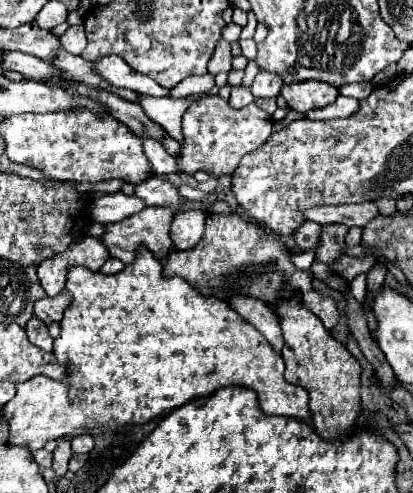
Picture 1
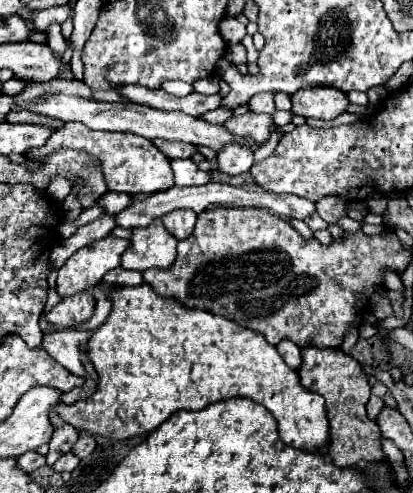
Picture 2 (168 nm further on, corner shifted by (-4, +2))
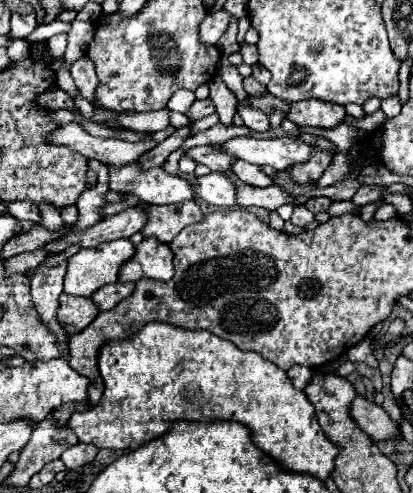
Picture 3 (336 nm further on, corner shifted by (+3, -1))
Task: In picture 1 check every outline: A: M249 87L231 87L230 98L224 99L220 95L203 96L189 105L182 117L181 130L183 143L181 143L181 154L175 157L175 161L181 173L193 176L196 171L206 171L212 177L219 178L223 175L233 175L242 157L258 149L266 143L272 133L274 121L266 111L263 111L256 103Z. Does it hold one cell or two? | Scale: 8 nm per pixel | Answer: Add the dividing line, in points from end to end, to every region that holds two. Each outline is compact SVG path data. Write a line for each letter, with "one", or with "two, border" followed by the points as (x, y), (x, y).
A: two, border (228, 100), (227, 102), (236, 109), (246, 106), (251, 101), (254, 102)

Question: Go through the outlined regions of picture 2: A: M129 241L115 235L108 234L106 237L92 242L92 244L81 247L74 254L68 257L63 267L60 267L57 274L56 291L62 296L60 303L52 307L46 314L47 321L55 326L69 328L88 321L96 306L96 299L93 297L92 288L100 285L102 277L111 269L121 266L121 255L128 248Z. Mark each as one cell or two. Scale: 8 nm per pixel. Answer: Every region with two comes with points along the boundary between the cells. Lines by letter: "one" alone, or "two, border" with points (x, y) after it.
A: two, border (91, 289), (87, 288), (62, 297)

